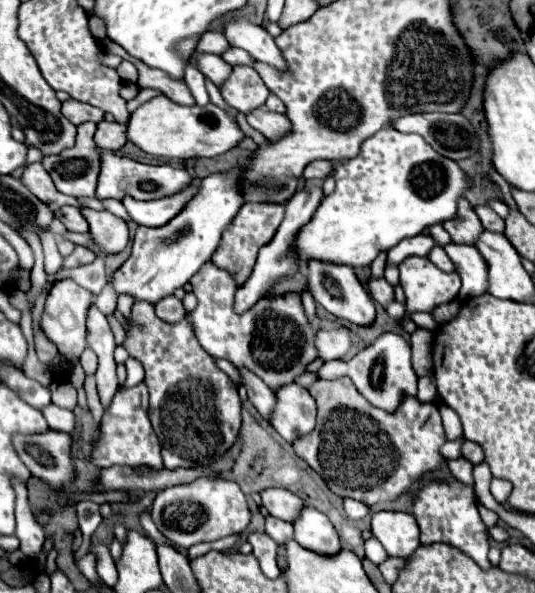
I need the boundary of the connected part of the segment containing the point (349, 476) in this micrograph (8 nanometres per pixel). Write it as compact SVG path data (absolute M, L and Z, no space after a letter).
M350 378L316 380L308 386L316 400L318 418L310 434L294 440L294 450L304 458L326 482L326 486L342 496L364 504L396 500L404 494L424 472L438 468L444 458L438 448L446 442L442 420L436 404L420 404L416 398L404 400L394 416L374 408L360 392L356 392Z

